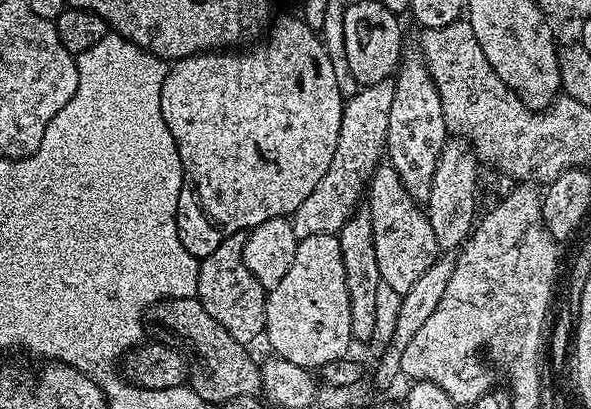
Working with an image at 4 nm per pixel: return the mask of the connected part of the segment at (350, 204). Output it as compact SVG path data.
M386 81L373 84L370 87L362 86L351 98L344 100L345 112L341 118L341 128L339 129L339 141L335 145L335 157L331 157L331 165L327 168L327 173L323 173L319 185L311 191L311 197L295 209L291 216L291 222L297 240L303 240L312 235L336 235L347 225L347 221L353 216L353 212L358 210L360 201L366 194L369 180L373 177L373 172L377 170L382 162L381 154L386 154L387 148L387 123L391 117L391 103L393 101L394 84Z

